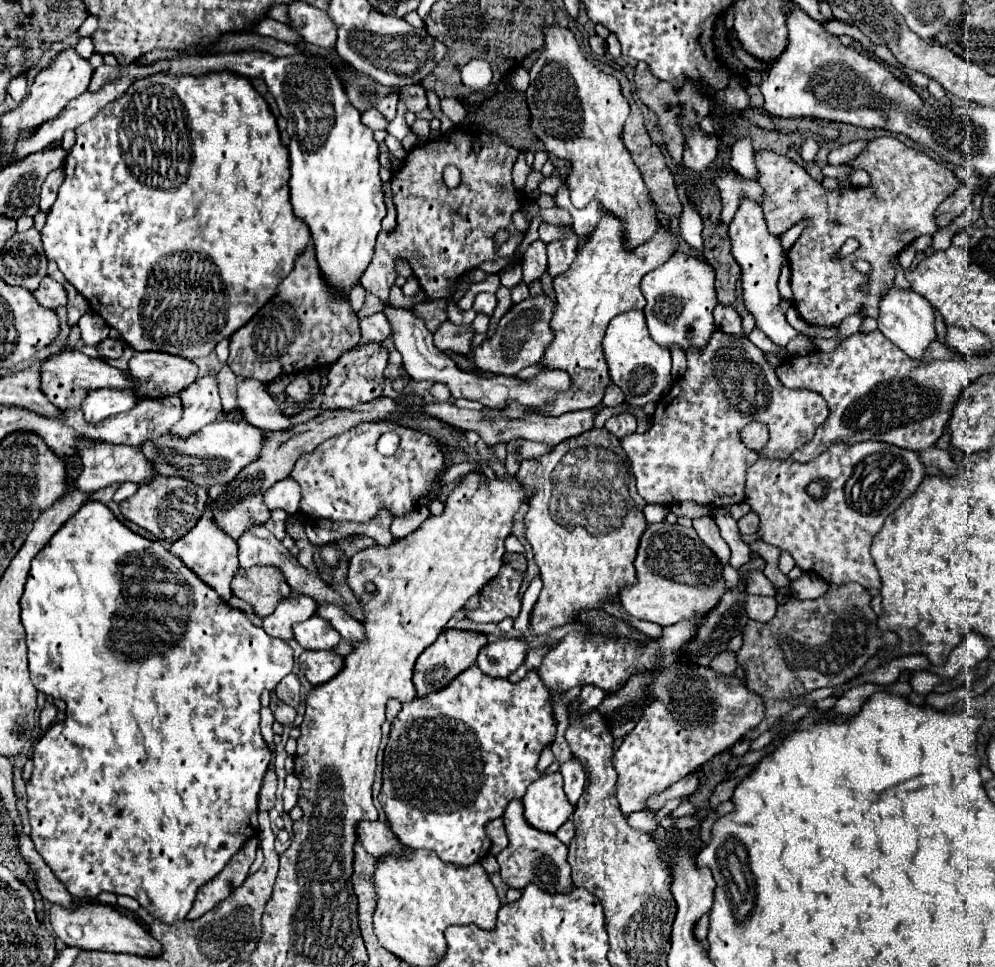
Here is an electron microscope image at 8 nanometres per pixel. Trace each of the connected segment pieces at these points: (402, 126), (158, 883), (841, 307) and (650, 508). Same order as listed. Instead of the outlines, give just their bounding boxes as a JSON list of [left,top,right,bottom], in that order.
[[386,102,410,140],[22,502,294,924],[754,136,960,328],[642,504,670,522]]

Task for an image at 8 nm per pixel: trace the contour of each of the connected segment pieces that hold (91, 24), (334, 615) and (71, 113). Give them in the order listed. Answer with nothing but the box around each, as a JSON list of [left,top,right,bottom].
[[78,15,98,38],[318,604,366,642],[20,52,386,296]]

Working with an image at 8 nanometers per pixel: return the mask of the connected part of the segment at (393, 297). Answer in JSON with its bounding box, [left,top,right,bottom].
[389,285,426,308]

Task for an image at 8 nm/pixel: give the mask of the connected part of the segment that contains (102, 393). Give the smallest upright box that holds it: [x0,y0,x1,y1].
[82,388,138,422]

